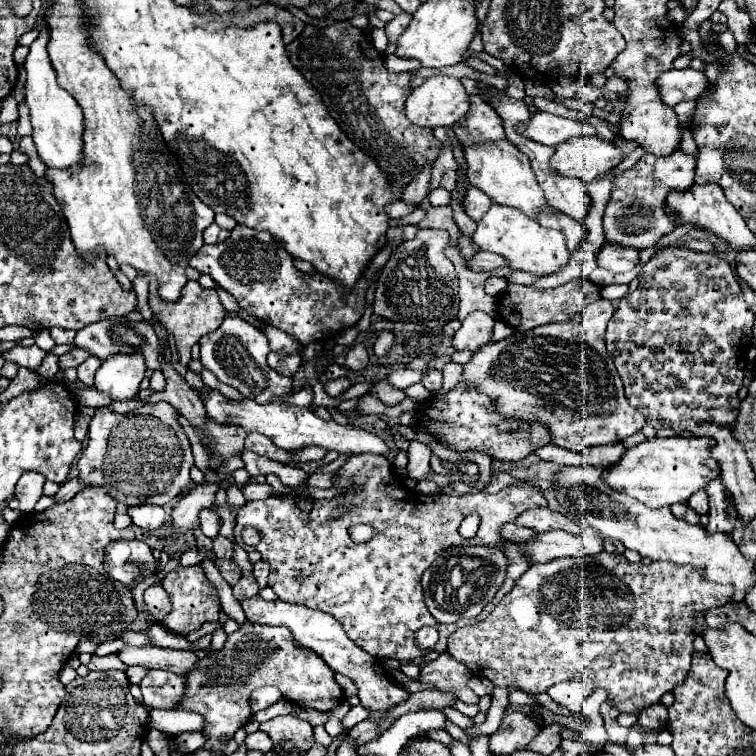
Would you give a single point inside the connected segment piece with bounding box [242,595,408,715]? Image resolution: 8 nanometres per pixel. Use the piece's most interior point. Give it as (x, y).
(318, 631)

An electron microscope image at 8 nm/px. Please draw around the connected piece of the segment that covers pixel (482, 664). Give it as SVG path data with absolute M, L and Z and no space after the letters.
M602 551L600 555L588 555L588 557L560 557L560 559L552 559L548 563L532 563L528 567L528 571L516 581L516 587L512 587L512 591L508 595L504 595L504 599L494 607L494 611L480 623L470 625L470 627L462 627L458 631L454 631L448 637L448 653L458 659L460 663L464 663L476 677L486 677L490 679L495 689L492 693L492 703L488 710L486 722L473 725L467 729L465 733L472 739L480 735L491 735L496 732L502 720L504 709L508 705L508 690L510 685L516 685L518 689L526 691L526 693L546 693L548 687L560 683L560 681L568 681L568 679L582 679L582 677L592 677L596 681L596 685L600 689L608 691L608 697L618 705L618 709L622 713L636 713L642 711L644 705L652 705L658 703L660 697L674 689L678 683L682 683L682 679L686 677L688 669L690 669L690 657L694 653L694 635L700 631L700 617L704 617L712 607L722 607L730 601L734 589L728 585L718 585L718 583L708 583L700 573L692 571L692 567L676 567L674 563L630 563L622 553L606 553Z

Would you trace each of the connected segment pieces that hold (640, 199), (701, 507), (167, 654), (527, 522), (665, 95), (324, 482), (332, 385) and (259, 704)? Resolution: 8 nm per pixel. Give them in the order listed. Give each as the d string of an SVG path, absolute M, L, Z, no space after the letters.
M674 151L666 157L644 155L632 169L622 171L612 181L610 201L604 213L604 233L608 243L622 243L636 249L654 247L662 235L674 227L666 217L666 195L670 189L684 191L694 183L696 157L684 151Z
M696 491L696 495L692 495L692 499L688 499L688 503L696 513L700 513L700 515L708 513L708 497L704 491Z
M124 647L114 653L126 665L144 665L150 669L164 669L176 675L186 675L198 657L192 651L174 651L162 647Z
M536 507L536 509L528 509L524 511L518 519L516 525L524 525L524 527L532 527L536 531L552 531L552 529L562 529L568 533L578 535L580 533L580 525L572 519L568 519L566 515L552 511L548 507Z
M692 67L670 69L664 75L660 75L656 83L660 87L662 101L668 107L678 105L680 101L698 99L710 87L704 71L696 71Z
M314 473L308 477L308 483L312 487L320 487L320 489L328 489L332 485L332 473Z
M348 378L332 379L324 385L324 387L326 387L326 393L328 393L330 397L342 395L350 386L351 382Z
M258 687L256 691L252 691L252 697L250 697L252 713L268 709L270 705L274 705L280 699L282 699L282 693L276 687Z

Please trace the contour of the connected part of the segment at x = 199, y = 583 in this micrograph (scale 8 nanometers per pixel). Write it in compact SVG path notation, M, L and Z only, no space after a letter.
M200 565L170 571L164 577L162 587L166 589L166 593L170 597L170 603L172 603L170 613L162 619L162 625L168 631L186 637L186 635L194 633L196 629L200 629L204 623L218 621L218 617L220 617L220 601L218 601L218 595L216 595L214 585L206 579L206 575L204 575L204 571L202 571Z

